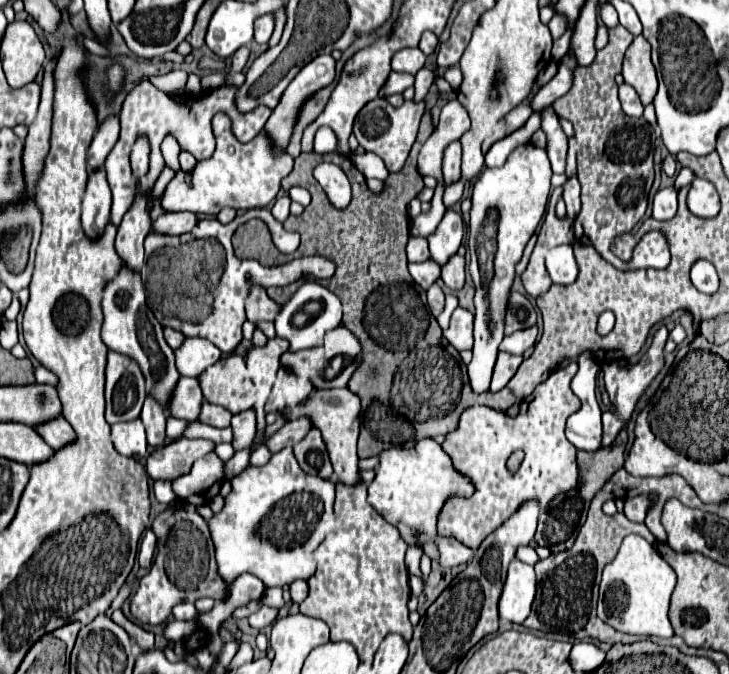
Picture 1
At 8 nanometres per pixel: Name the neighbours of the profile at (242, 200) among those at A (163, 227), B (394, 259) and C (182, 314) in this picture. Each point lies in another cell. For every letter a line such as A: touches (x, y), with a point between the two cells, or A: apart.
A: touches (181, 211)
B: touches (292, 169)
C: touches (251, 207)

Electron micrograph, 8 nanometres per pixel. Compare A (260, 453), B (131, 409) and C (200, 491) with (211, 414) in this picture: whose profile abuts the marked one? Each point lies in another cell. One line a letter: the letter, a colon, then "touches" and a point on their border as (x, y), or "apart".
A: apart
B: apart
C: apart

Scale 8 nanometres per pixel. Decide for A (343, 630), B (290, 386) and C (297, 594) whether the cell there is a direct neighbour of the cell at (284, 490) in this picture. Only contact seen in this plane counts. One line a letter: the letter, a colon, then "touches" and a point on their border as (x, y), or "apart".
A: touches (328, 532)
B: apart
C: touches (298, 579)

